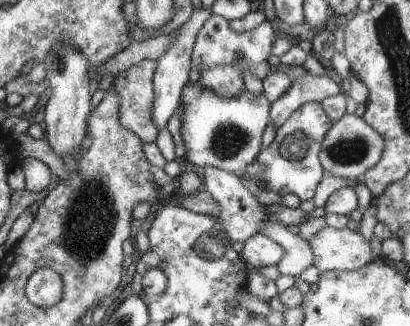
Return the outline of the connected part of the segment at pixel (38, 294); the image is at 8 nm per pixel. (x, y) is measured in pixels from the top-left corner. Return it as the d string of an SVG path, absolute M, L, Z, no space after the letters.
M48 269L38 270L38 274L27 279L24 293L33 306L49 308L62 296L62 280L60 274Z

